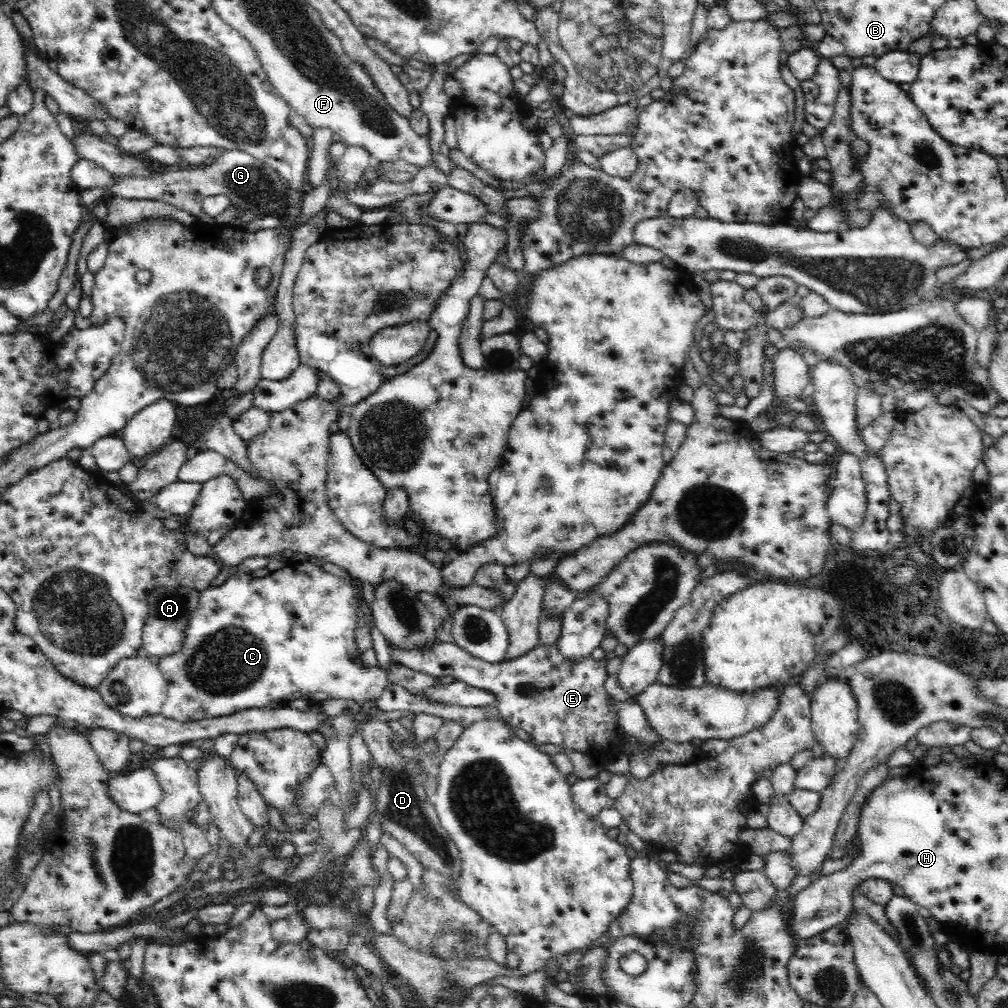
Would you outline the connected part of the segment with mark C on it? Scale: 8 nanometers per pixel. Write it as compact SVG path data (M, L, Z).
M308 561L290 562L285 567L270 571L264 577L254 577L252 574L232 572L222 585L205 588L200 594L198 610L190 616L188 629L186 630L186 641L182 650L170 656L163 656L157 667L166 681L166 698L160 707L159 713L168 720L174 722L200 722L201 720L212 720L232 716L237 712L250 709L268 708L272 702L282 702L282 706L287 706L293 700L305 700L308 704L320 704L323 701L350 700L356 704L373 702L377 704L378 698L384 694L388 686L386 674L380 666L372 669L364 669L360 660L362 652L356 649L354 643L354 632L358 626L358 598L357 593L350 582L342 577L329 573L322 567Z

